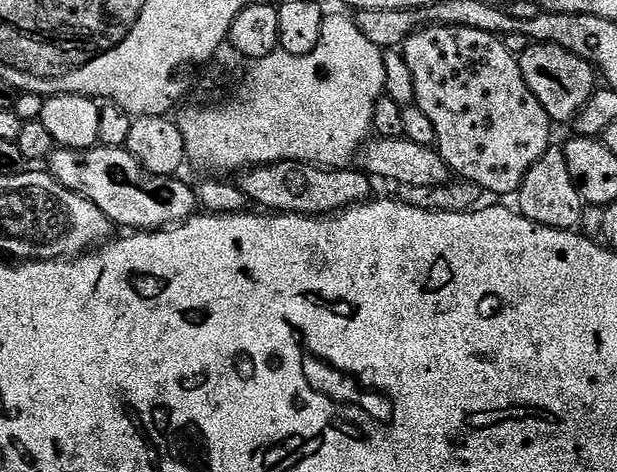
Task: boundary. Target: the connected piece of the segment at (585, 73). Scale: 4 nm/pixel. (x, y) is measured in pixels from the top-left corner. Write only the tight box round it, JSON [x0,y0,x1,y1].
[519,42,599,123]

